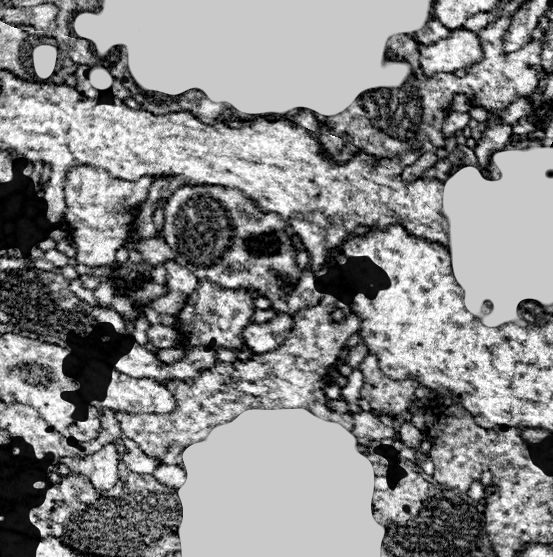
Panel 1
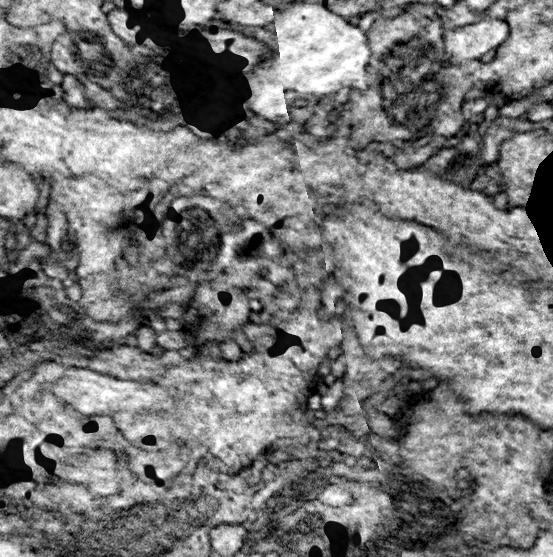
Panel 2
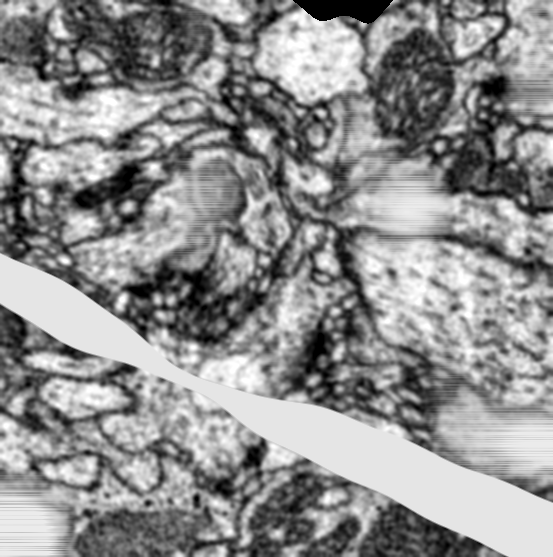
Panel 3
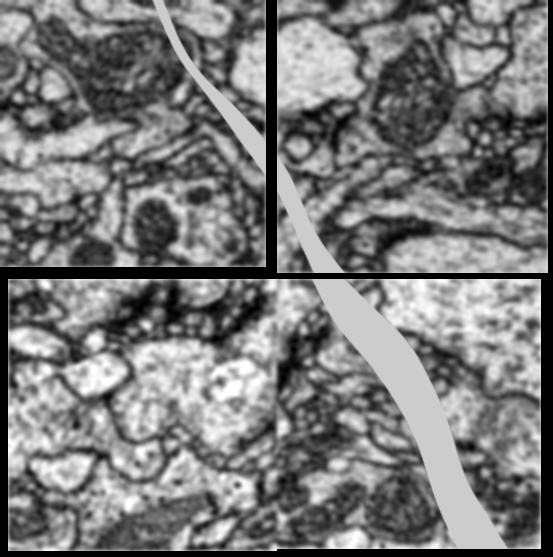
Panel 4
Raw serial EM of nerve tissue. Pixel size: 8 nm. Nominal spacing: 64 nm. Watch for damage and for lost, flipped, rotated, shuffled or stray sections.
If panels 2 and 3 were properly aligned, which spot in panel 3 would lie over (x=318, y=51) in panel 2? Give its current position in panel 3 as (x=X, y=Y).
(x=317, y=49)

